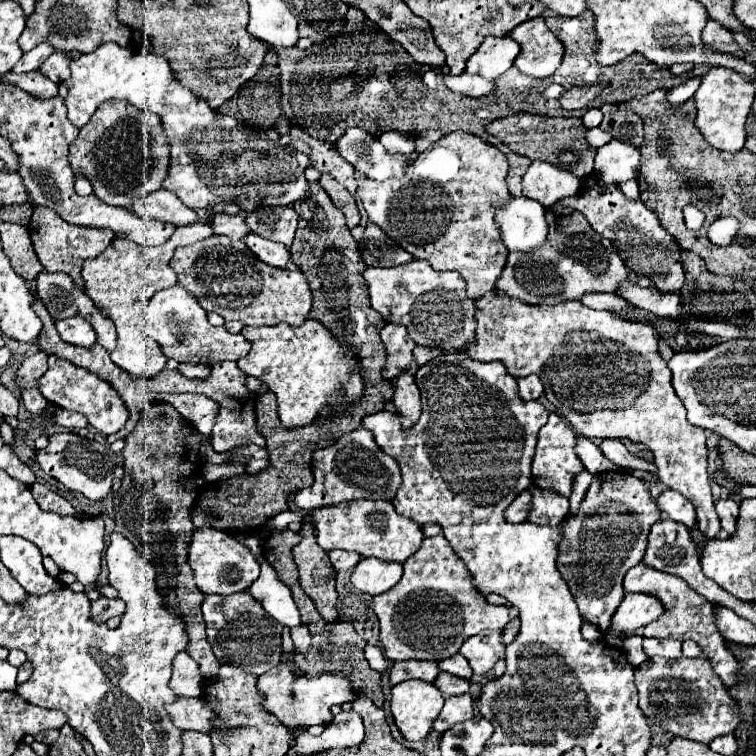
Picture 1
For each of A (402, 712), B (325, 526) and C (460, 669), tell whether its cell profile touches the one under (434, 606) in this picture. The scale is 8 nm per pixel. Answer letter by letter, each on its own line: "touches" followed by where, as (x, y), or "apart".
A: apart
B: touches (414, 552)
C: touches (449, 657)

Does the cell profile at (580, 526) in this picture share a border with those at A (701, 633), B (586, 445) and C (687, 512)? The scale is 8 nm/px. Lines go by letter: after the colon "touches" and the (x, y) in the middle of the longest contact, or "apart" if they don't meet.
A: touches (625, 575)
B: touches (606, 472)
C: touches (659, 508)

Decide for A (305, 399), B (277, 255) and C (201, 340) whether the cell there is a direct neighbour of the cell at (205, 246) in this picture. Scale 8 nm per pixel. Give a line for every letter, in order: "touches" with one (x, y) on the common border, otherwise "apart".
A: touches (277, 324)
B: touches (258, 258)
C: touches (193, 296)

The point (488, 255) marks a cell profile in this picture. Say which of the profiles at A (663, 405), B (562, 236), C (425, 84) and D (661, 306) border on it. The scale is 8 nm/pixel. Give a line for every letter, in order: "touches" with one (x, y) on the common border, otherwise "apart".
A: touches (484, 294)
B: touches (501, 269)
C: touches (470, 133)
D: apart

